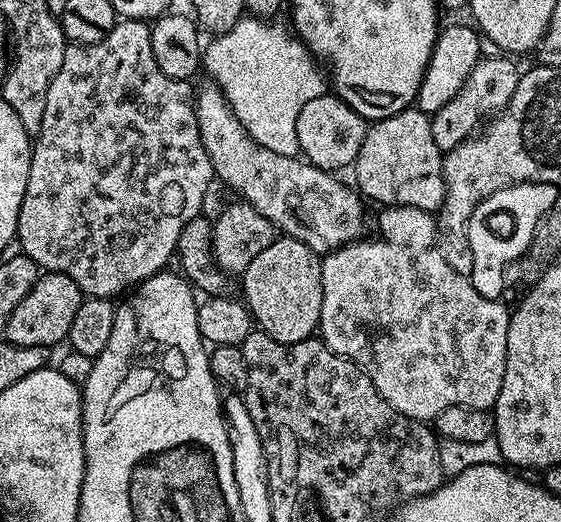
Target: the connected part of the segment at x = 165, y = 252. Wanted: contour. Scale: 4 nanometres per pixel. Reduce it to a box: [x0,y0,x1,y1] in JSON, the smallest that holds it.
[16,19,215,300]

